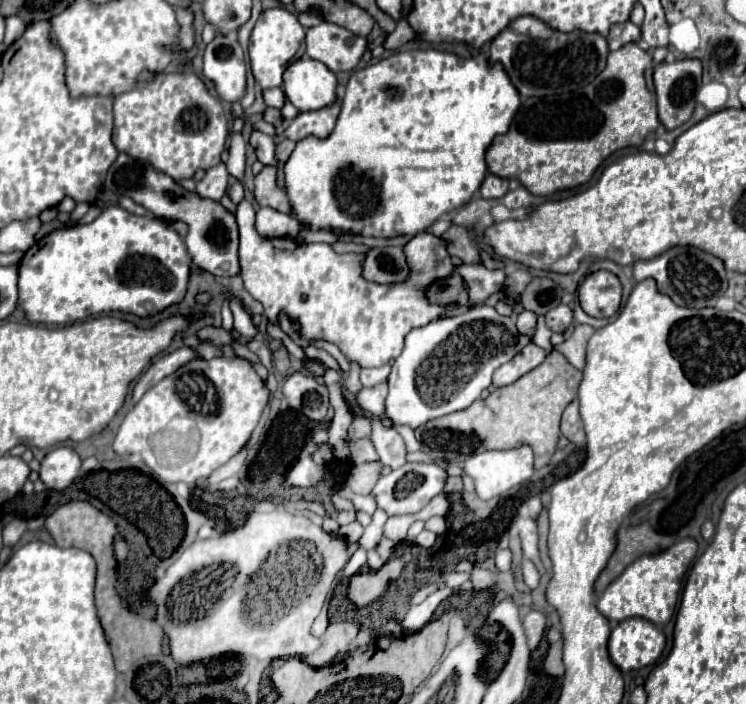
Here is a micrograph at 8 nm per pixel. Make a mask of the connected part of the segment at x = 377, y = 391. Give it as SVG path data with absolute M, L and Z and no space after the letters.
M382 382L382 384L376 384L372 388L360 388L356 398L364 410L368 410L372 414L382 414L386 392L388 392L388 386L386 386L386 382Z

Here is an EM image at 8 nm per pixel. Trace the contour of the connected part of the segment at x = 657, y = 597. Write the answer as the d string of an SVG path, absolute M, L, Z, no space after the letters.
M686 538L682 542L672 544L668 550L658 552L658 554L646 554L634 560L614 582L608 584L608 588L602 592L598 598L598 610L608 618L608 620L628 620L628 618L644 618L652 624L666 624L676 608L684 574L690 568L692 558L696 556L698 544L692 538Z

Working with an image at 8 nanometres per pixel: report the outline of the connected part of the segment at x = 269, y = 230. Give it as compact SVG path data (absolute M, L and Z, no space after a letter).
M260 208L256 212L256 230L264 238L296 238L296 234L300 232L300 224L284 212Z

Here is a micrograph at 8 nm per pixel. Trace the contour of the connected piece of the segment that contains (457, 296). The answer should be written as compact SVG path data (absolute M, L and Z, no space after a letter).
M450 276L446 280L438 280L428 288L428 298L438 304L452 304L452 306L464 306L468 300L466 284L460 276Z

